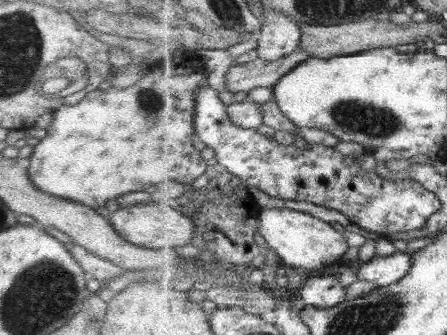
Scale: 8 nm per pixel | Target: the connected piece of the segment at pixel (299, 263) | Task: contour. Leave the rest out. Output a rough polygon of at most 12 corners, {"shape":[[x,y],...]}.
{"shape":[[262,209],[258,230],[285,267],[348,262],[343,232],[309,213]]}

